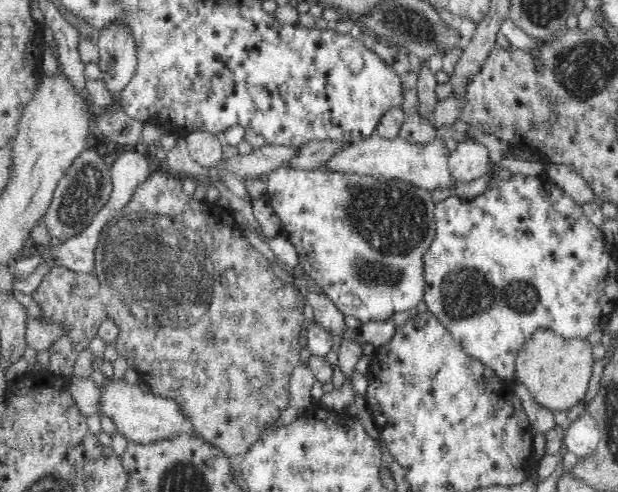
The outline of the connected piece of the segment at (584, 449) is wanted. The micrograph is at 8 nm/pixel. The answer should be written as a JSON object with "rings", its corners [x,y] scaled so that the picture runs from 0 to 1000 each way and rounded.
{"rings":[[[951,839],[916,872],[911,902],[935,931],[955,927],[968,909],[972,882],[963,854]]]}

